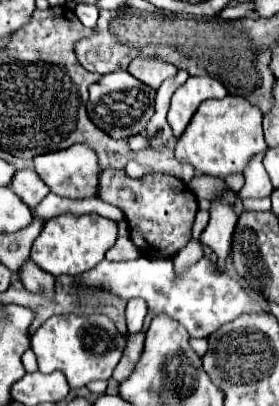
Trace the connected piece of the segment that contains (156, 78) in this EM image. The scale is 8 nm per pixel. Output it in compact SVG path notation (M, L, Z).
M138 56L138 58L134 58L130 62L128 72L132 76L136 76L138 80L142 80L144 84L148 84L150 88L158 88L166 78L174 76L176 66L166 62L166 60L162 60L160 56L152 56L152 58Z

